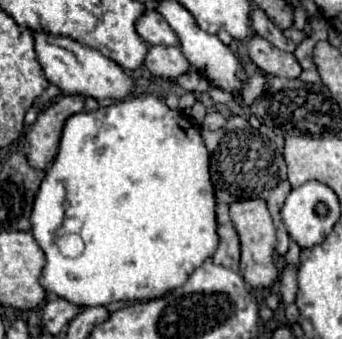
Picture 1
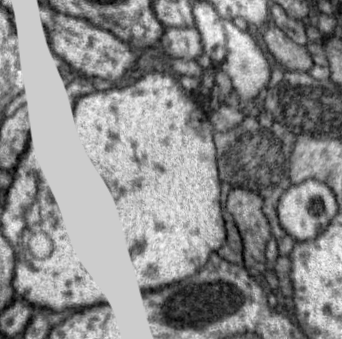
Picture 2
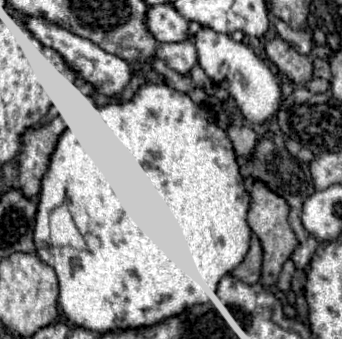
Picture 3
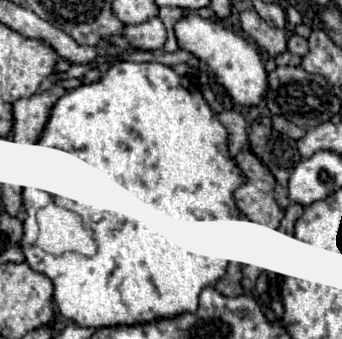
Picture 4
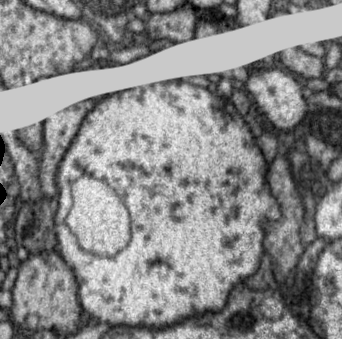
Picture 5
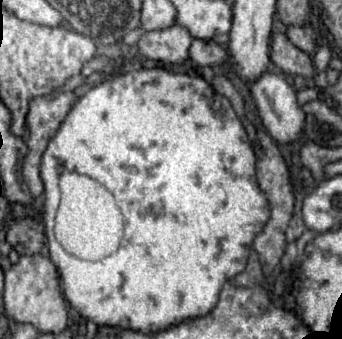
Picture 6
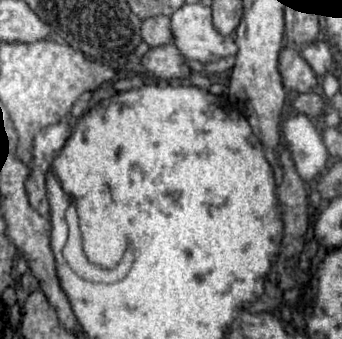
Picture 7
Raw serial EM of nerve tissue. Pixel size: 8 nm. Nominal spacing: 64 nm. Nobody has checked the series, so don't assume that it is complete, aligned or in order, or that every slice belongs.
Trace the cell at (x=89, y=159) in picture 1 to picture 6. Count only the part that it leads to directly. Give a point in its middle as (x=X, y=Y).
(x=174, y=154)

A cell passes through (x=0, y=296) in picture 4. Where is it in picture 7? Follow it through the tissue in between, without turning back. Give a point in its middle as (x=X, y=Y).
(x=39, y=325)

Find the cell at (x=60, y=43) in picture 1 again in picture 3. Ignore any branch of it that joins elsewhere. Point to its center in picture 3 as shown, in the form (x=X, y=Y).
(x=109, y=73)

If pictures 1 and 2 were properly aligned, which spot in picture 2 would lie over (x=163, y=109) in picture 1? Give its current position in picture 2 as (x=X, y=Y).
(x=174, y=99)

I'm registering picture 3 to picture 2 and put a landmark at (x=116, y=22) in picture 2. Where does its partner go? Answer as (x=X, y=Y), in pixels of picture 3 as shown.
(x=119, y=43)

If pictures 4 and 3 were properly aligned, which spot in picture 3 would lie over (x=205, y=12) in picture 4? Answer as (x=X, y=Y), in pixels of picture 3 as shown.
(x=230, y=34)

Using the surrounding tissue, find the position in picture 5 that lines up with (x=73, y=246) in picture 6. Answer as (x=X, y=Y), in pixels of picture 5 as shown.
(x=85, y=246)

